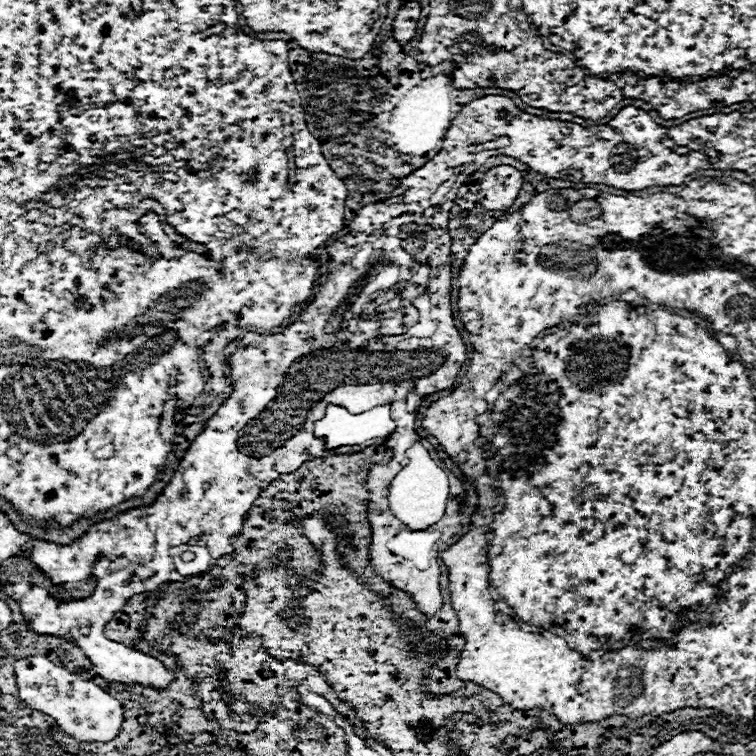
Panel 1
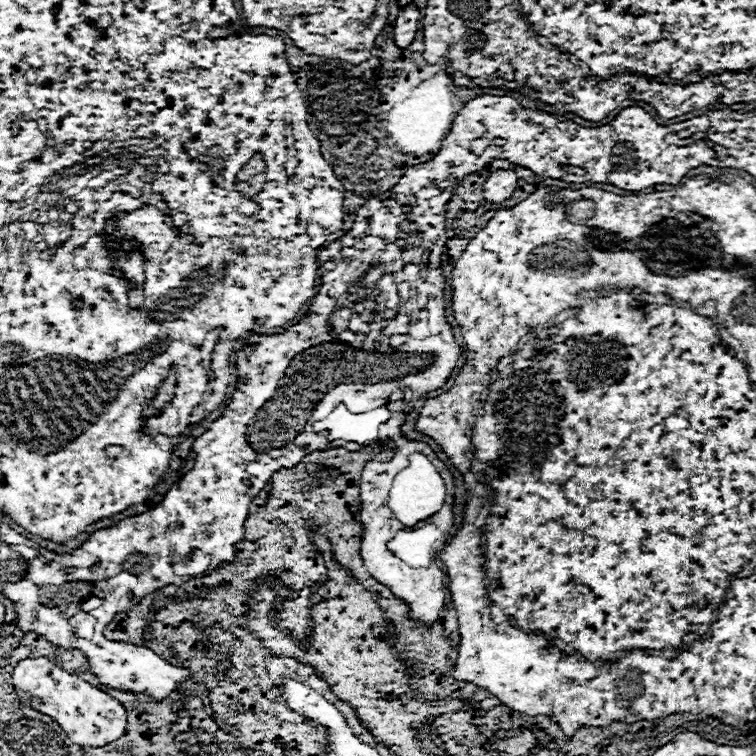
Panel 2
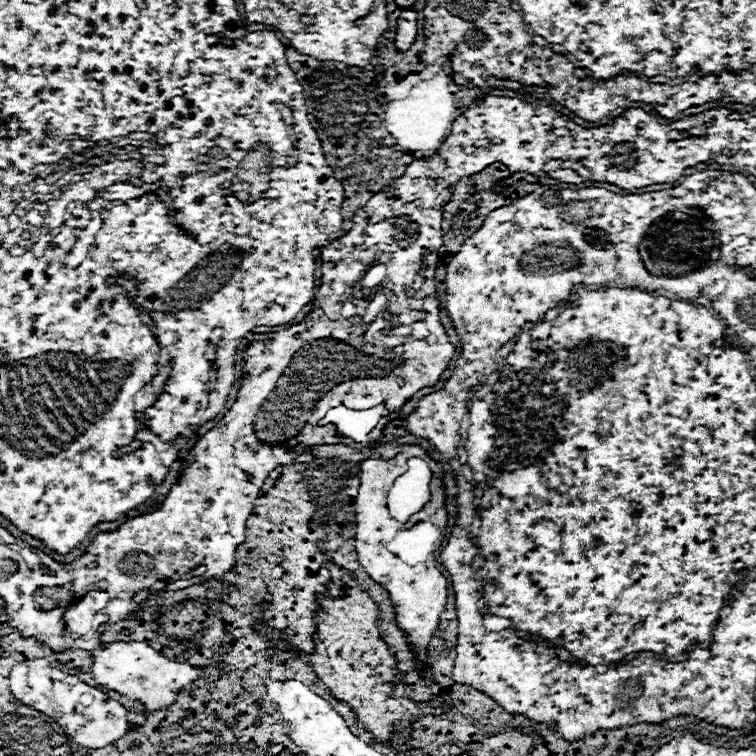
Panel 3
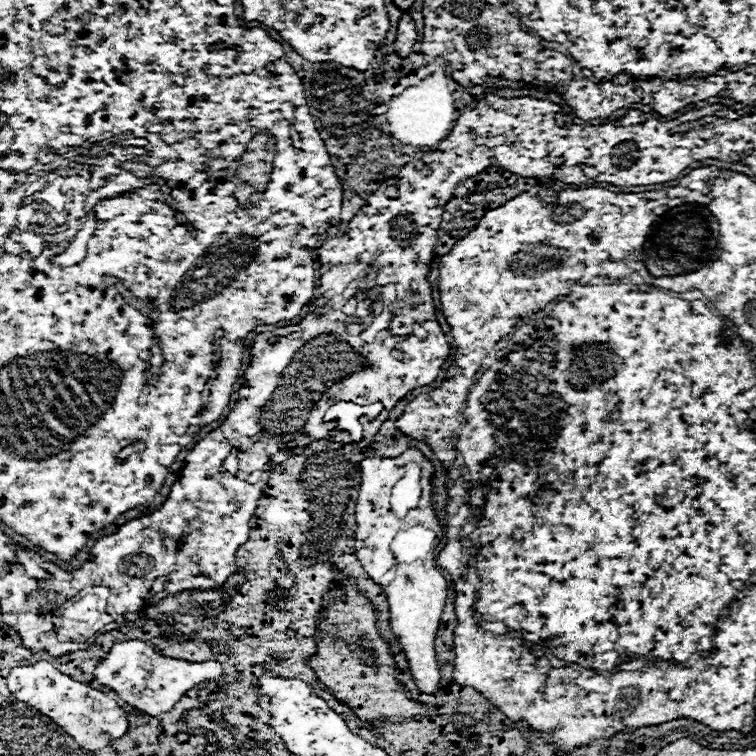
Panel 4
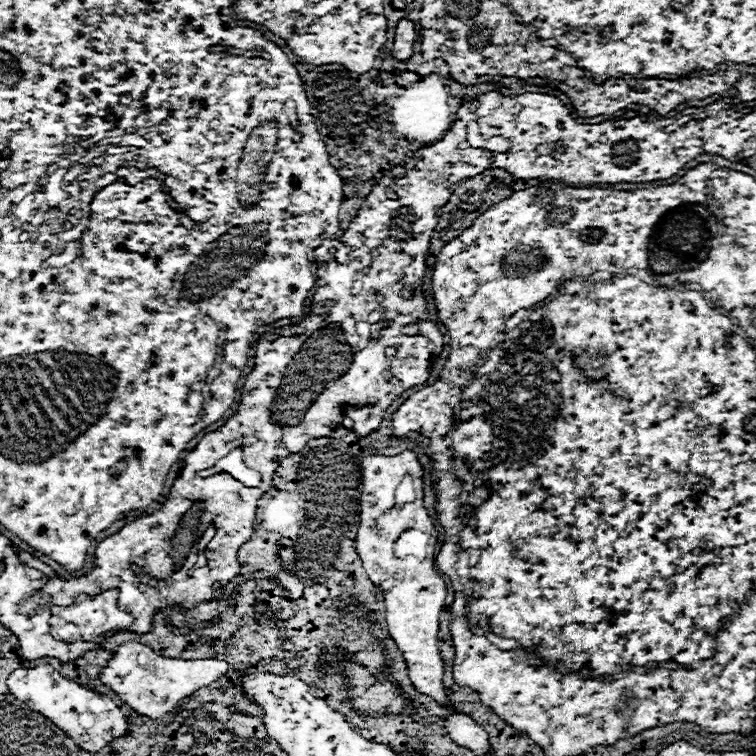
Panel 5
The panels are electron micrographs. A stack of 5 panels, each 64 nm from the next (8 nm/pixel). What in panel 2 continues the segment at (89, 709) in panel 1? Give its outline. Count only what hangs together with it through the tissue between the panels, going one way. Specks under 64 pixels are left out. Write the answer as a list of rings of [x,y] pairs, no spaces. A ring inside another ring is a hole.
[[[44,656],[34,662],[18,662],[12,670],[12,686],[26,706],[54,718],[74,744],[106,746],[126,732],[126,708],[118,700],[80,680],[78,674],[62,670]]]

